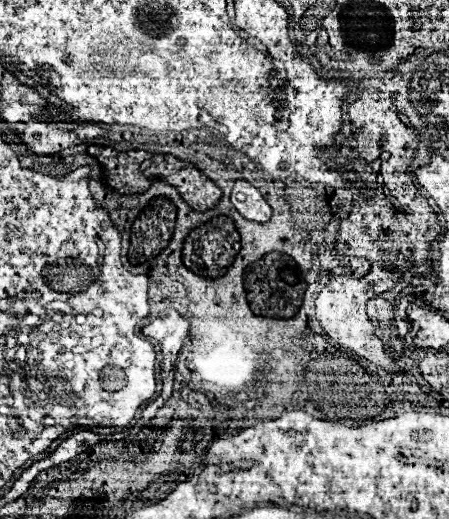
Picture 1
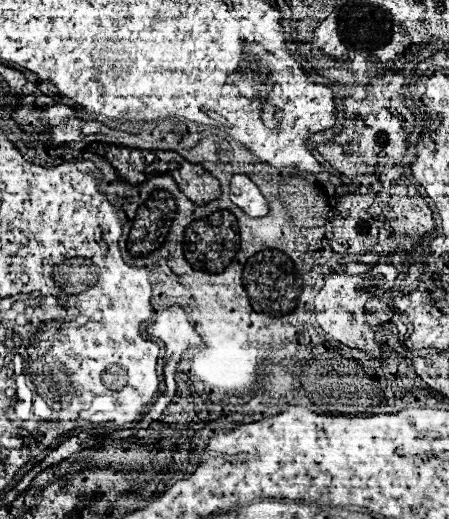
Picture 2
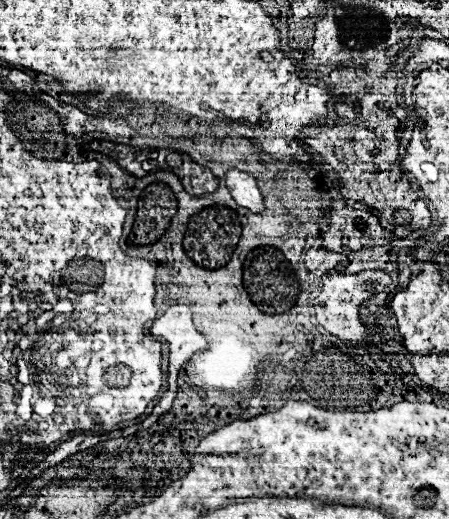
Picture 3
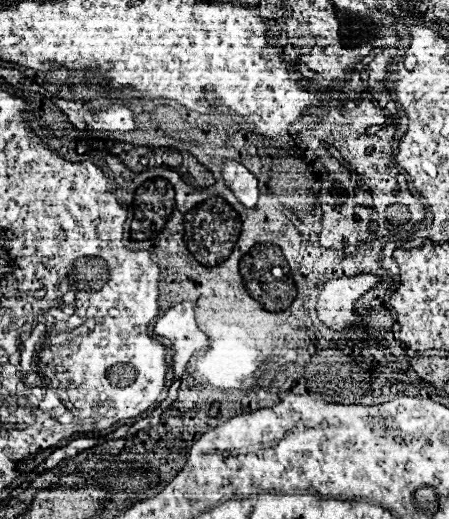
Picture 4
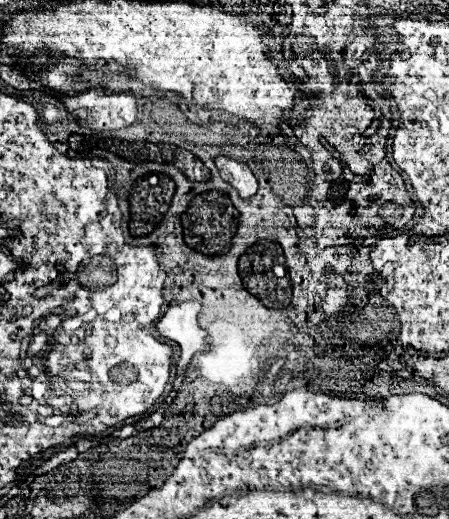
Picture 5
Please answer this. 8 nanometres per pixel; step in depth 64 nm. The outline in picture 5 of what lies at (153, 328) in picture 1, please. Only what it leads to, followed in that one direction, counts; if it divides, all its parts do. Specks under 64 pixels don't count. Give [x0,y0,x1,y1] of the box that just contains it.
[156,300,208,370]

